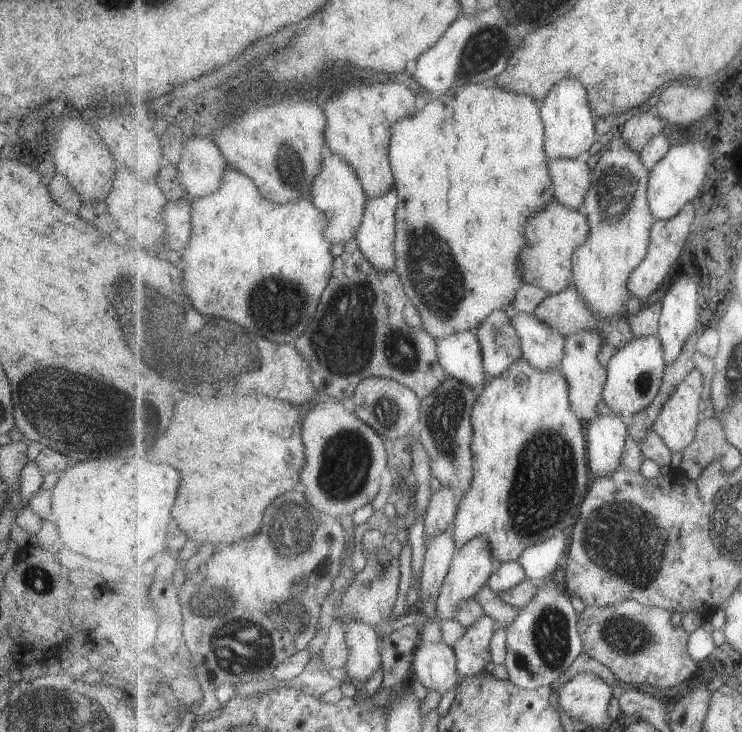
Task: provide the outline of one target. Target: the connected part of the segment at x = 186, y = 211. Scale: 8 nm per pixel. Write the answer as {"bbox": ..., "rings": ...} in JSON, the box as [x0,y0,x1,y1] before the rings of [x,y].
{"bbox":[165,200,193,250],"rings":[[[175,200],[169,202],[165,208],[165,222],[167,222],[167,234],[169,244],[173,250],[185,250],[191,242],[193,224],[191,224],[191,200]]]}

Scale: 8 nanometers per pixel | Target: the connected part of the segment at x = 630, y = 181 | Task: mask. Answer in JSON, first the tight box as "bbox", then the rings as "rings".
{"bbox":[574,143,656,319],"rings":[[[626,143],[618,150],[608,150],[599,159],[593,170],[593,184],[585,197],[583,212],[587,214],[590,224],[589,240],[581,245],[574,259],[574,282],[581,296],[588,302],[592,310],[605,319],[628,318],[625,304],[632,292],[628,282],[633,271],[645,260],[656,218],[648,199],[650,170],[645,166],[641,153],[633,150]]]}

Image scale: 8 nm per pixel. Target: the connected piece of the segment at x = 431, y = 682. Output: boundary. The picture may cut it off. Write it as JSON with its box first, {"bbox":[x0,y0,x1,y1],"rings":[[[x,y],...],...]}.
{"bbox":[413,642,462,696],"rings":[[[444,642],[420,645],[414,658],[413,675],[428,690],[437,691],[441,696],[459,686],[462,678],[458,672],[458,660],[453,646]]]}

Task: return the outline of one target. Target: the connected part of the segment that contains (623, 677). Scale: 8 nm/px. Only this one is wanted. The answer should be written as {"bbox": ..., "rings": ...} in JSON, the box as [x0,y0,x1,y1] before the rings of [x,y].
{"bbox":[578,599,700,688],"rings":[[[635,599],[605,608],[586,605],[578,624],[584,652],[609,667],[615,681],[625,687],[650,684],[673,688],[693,678],[700,664],[690,653],[690,633],[671,622],[671,613],[666,608],[645,606]]]}

